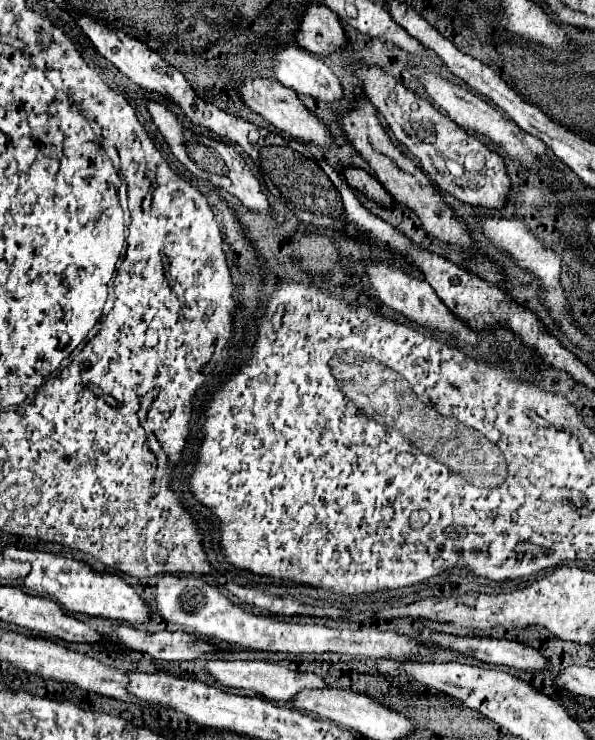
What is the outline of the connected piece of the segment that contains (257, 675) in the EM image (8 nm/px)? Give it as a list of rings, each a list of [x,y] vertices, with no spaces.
[[[211,660],[211,662],[207,662],[207,670],[223,686],[251,690],[257,696],[269,698],[273,702],[289,702],[289,700],[295,698],[295,694],[299,694],[299,690],[305,690],[305,688],[327,688],[327,682],[321,676],[289,670],[289,668],[285,668],[281,664],[275,664],[275,662],[271,664],[271,662],[225,662],[225,660]]]

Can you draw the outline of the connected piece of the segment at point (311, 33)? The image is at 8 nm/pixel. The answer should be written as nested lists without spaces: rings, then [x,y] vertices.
[[[309,2],[303,8],[303,14],[301,14],[301,18],[299,18],[297,24],[299,24],[299,30],[295,32],[295,38],[297,38],[299,46],[305,48],[305,50],[309,50],[309,52],[313,52],[313,54],[331,54],[341,44],[347,42],[345,32],[341,28],[339,20],[337,20],[337,14],[331,8],[327,8],[325,4],[321,4],[321,2]]]

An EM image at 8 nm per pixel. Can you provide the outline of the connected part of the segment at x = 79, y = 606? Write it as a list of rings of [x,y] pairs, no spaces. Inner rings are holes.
[[[5,548],[1,552],[15,560],[27,560],[31,564],[31,572],[25,578],[25,588],[43,598],[51,598],[67,614],[83,614],[83,616],[105,618],[123,624],[145,624],[151,620],[151,606],[135,592],[135,588],[125,584],[123,578],[119,576],[97,574],[85,562],[67,560],[63,556],[55,556],[39,550]]]

